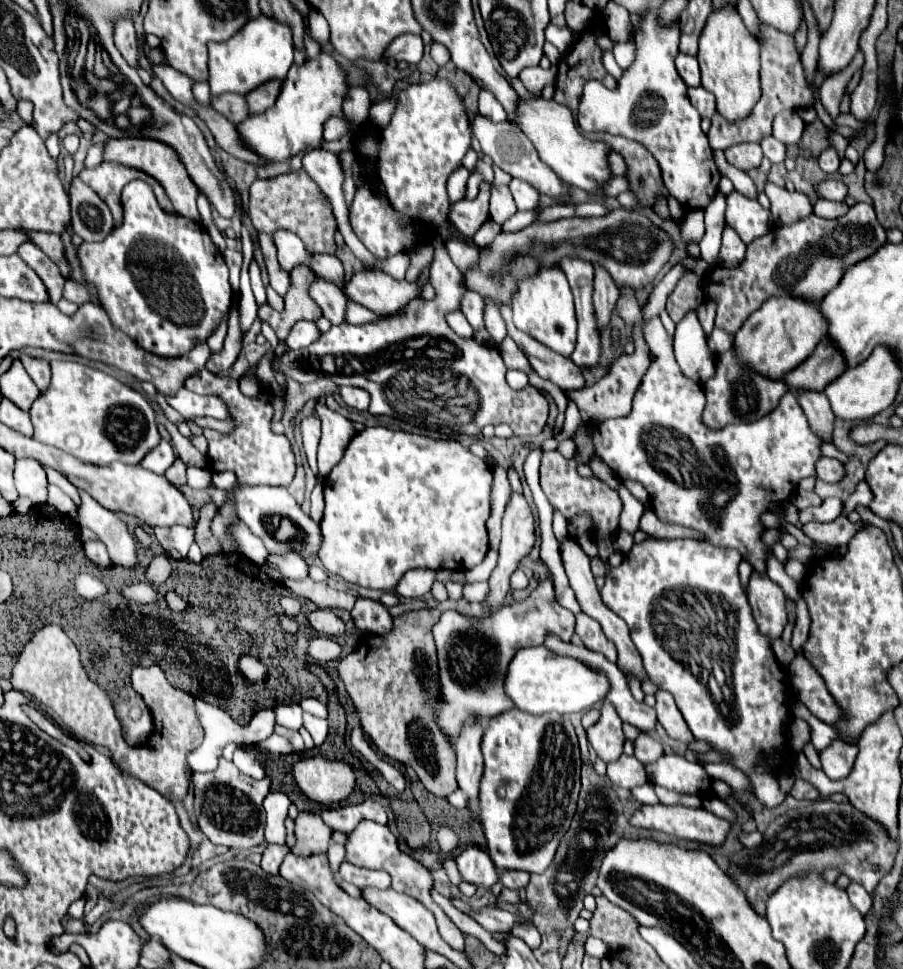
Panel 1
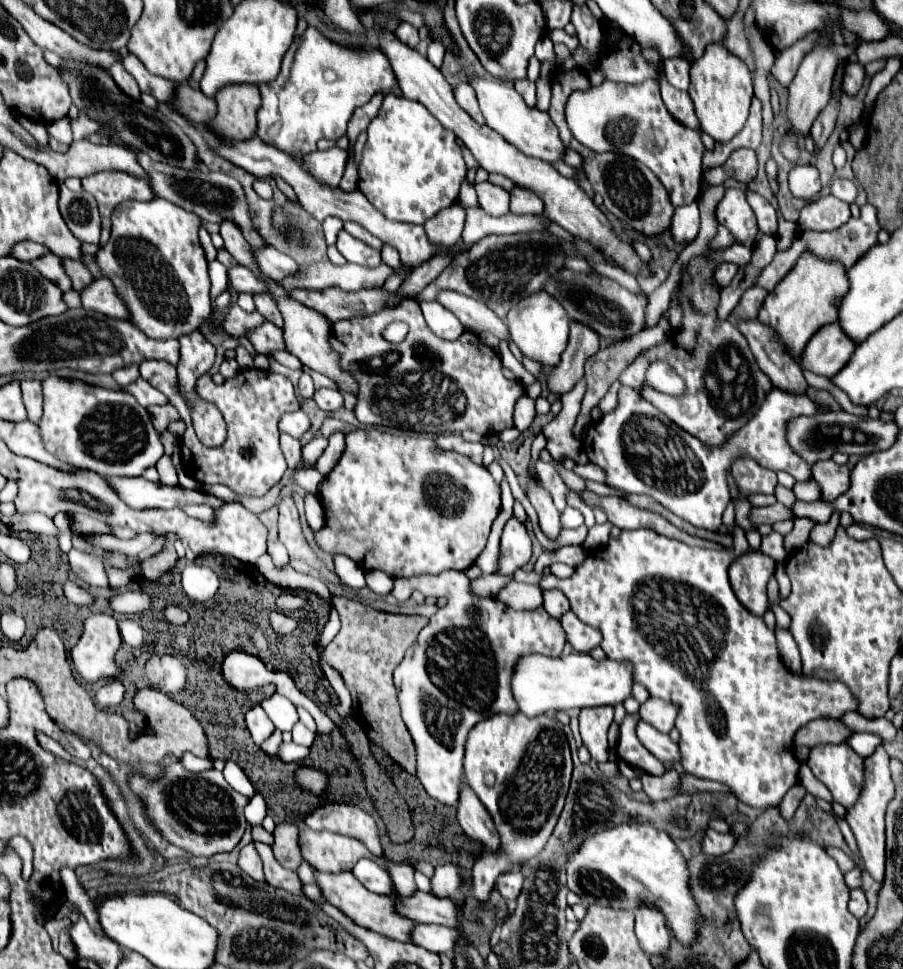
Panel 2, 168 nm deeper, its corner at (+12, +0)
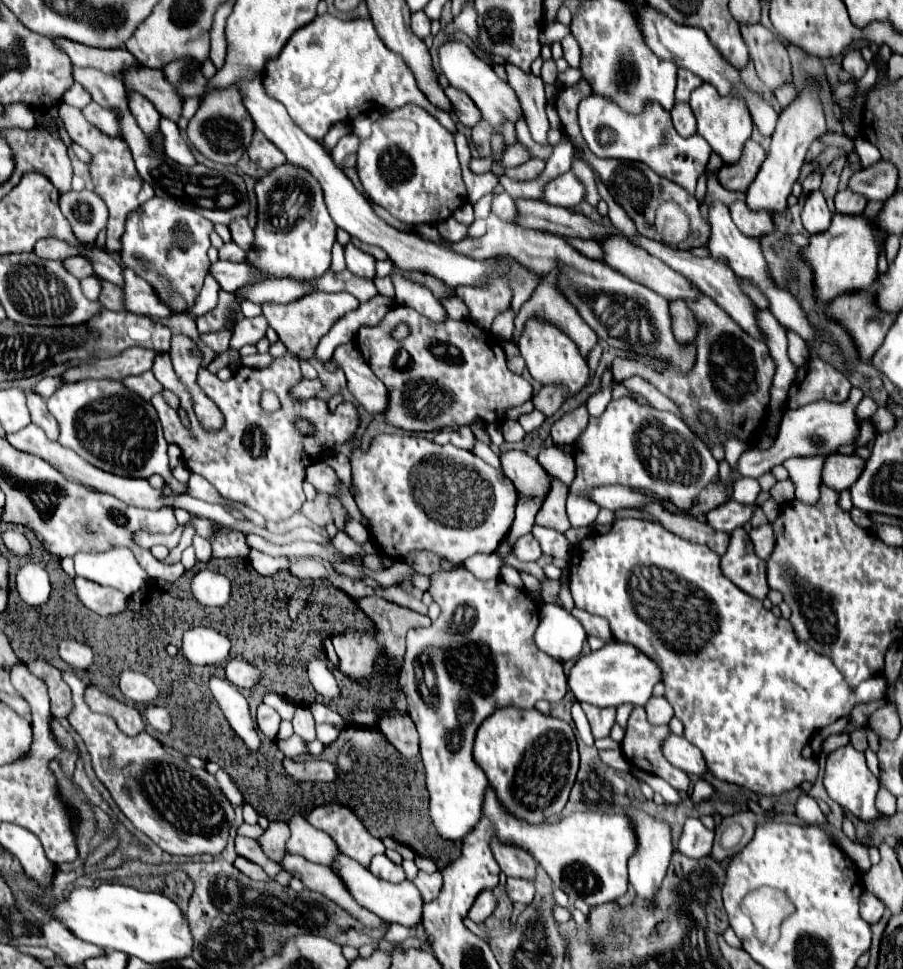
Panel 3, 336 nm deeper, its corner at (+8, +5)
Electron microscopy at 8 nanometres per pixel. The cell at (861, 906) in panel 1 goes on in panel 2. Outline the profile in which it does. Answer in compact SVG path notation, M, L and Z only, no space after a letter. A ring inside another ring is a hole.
M854 888L850 890L850 902L848 902L848 910L856 916L856 918L862 918L868 910L868 902L866 902L866 896L860 888Z

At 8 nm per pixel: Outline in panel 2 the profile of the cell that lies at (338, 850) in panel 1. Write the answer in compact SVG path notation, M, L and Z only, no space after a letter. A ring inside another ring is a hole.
M304 862L300 868L298 868L298 876L302 878L302 884L314 884L316 880L314 880L314 876L316 876L316 868L312 866L312 864L308 864L308 862Z

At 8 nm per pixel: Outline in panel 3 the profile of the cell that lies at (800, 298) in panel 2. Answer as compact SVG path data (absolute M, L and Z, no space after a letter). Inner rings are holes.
M836 213L828 231L810 237L804 257L814 271L814 285L818 299L828 303L836 295L858 289L872 289L878 279L878 255L884 249L886 233L878 227L876 219L868 215L842 215Z

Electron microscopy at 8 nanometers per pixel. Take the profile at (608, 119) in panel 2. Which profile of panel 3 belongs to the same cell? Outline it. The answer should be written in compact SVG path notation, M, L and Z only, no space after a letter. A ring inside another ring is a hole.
M590 95L578 107L578 123L588 149L596 157L646 163L660 177L678 183L692 195L696 191L696 179L706 171L712 153L710 145L700 135L692 135L688 139L680 137L672 127L670 115L658 103L646 105L646 111L640 115L628 115L616 103Z

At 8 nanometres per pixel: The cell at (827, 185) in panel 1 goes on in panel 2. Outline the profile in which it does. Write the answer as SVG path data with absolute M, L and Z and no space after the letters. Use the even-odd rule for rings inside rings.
M834 180L830 186L830 194L836 196L838 200L852 204L856 200L856 184L850 180Z

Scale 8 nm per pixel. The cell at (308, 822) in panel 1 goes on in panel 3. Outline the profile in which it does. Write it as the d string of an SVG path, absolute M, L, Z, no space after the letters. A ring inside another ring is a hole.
M270 821L266 833L262 833L258 837L258 843L260 843L260 847L262 847L262 851L266 853L268 859L280 861L282 855L286 853L286 841L288 841L288 837L290 837L288 823Z

